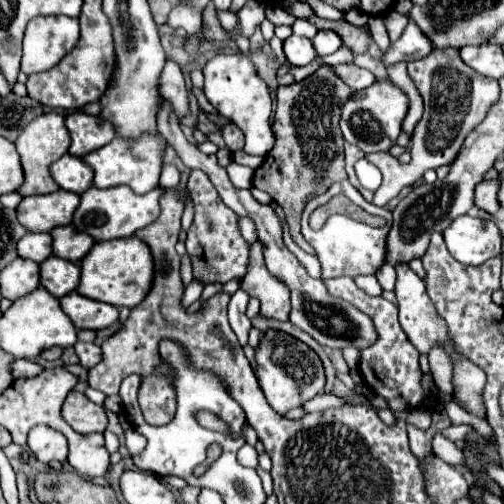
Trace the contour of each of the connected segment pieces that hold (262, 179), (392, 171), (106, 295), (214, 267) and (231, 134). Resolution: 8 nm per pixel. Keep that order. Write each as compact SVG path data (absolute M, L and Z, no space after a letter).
M319 66L319 70L303 82L279 86L273 122L277 142L253 176L252 185L267 192L285 210L293 240L309 254L315 254L315 250L301 236L301 214L311 198L327 192L333 182L347 178L343 162L343 134L339 132L339 112L351 96L353 90L343 84L343 80L339 80L329 66Z
M455 48L433 50L429 56L411 62L409 76L413 78L417 90L421 92L425 100L425 114L421 122L417 124L415 134L411 138L411 146L409 146L411 162L409 164L399 164L397 158L393 158L387 152L365 154L365 160L375 164L383 174L383 184L377 188L375 198L373 198L375 206L385 206L389 202L389 196L397 196L401 188L413 186L415 180L421 178L429 168L451 164L459 148L463 146L467 132L471 132L479 124L479 120L485 118L487 108L499 98L497 80L479 76L479 72L463 64Z
M137 236L97 242L81 260L81 282L77 292L117 308L135 308L145 300L147 290L151 290L153 272L155 268L151 260L151 250Z
M193 170L187 180L187 188L195 202L195 220L187 232L187 242L185 242L193 266L193 278L199 280L201 284L215 284L215 282L225 284L233 278L243 280L249 270L251 246L245 242L245 238L239 232L239 216L231 212L231 208L227 208L223 200L219 200L219 194L215 192L209 178L203 176L203 172Z
M225 122L221 126L221 134L223 134L223 140L225 140L225 146L231 150L231 152L237 152L237 150L243 150L243 144L245 144L245 138L243 138L243 132L233 124L233 122Z

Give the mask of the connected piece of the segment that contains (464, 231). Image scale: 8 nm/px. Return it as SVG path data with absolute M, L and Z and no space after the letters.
M459 216L447 232L443 232L449 252L469 266L479 266L501 252L501 232L493 220Z

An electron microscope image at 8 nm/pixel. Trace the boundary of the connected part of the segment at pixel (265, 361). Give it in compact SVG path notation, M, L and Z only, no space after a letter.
M275 330L263 334L257 350L257 364L259 364L257 370L259 386L267 402L271 404L271 408L279 414L285 414L291 408L299 408L303 406L303 402L323 392L325 372L319 356L313 350L309 350L303 342L291 338L289 334L275 332Z

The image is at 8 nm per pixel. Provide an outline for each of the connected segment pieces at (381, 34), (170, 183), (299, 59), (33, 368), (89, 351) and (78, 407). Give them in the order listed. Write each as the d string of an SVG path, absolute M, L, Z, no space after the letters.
M369 16L369 28L371 28L371 36L373 40L379 44L379 48L385 52L387 46L389 46L389 36L387 36L387 30L381 22L381 16Z
M165 164L163 172L161 172L159 186L163 186L163 188L177 188L177 184L179 184L179 170L173 164Z
M295 34L283 42L283 50L285 50L287 62L291 62L293 66L307 66L317 58L313 42L309 38L301 38Z
M13 360L13 380L17 378L31 378L31 376L37 376L43 368L35 362L29 362L29 360Z
M77 342L75 344L75 352L79 356L79 364L85 370L91 370L101 360L101 348L95 346L95 344L91 344L91 342Z
M71 390L67 394L63 404L63 418L79 434L105 432L107 428L105 408L93 404L83 392L77 390Z

